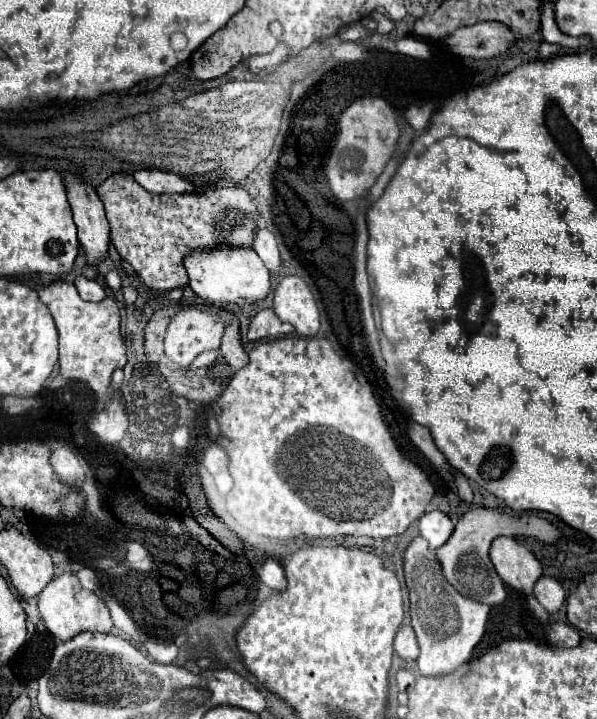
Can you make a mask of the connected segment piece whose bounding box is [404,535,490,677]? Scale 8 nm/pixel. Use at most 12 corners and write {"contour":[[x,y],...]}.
{"contour":[[420,535],[404,551],[420,675],[468,661],[490,607],[446,581]]}

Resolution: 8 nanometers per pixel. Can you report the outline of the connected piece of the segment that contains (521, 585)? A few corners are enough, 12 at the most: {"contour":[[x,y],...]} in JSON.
{"contour":[[510,537],[494,539],[490,559],[500,579],[532,593],[542,565]]}

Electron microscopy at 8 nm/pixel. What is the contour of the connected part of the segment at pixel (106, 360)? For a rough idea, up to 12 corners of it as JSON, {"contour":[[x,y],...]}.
{"contour":[[72,283],[36,289],[60,335],[60,373],[110,397],[126,365],[120,309]]}

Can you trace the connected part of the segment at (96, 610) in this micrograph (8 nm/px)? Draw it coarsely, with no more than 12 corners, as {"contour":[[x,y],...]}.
{"contour":[[74,573],[38,595],[48,631],[68,641],[80,631],[110,633],[108,609]]}

